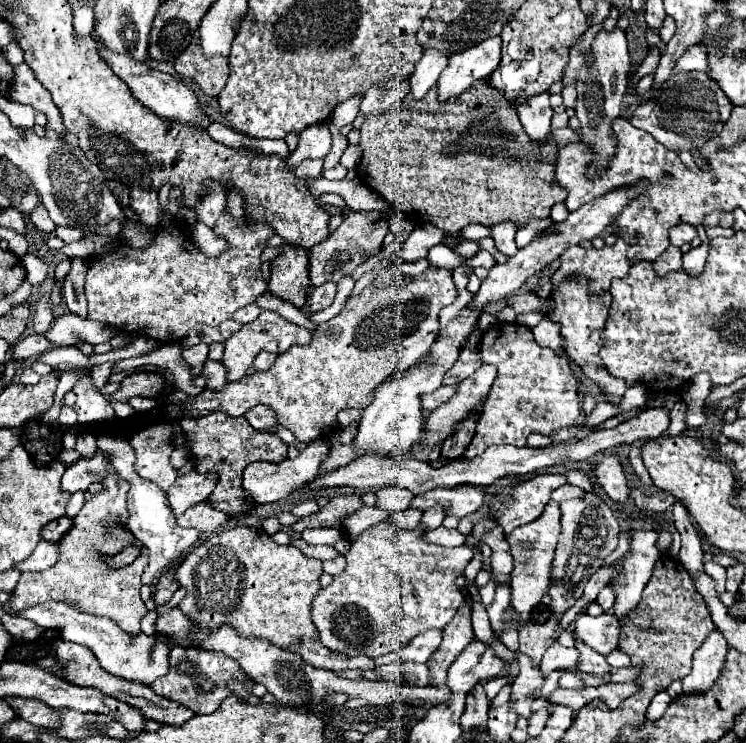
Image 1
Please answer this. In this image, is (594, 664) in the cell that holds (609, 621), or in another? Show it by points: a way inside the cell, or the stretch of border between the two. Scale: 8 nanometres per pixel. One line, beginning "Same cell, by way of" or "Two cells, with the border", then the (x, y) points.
Two cells, with the border (573, 634), (576, 634), (584, 644), (587, 644), (605, 657)

